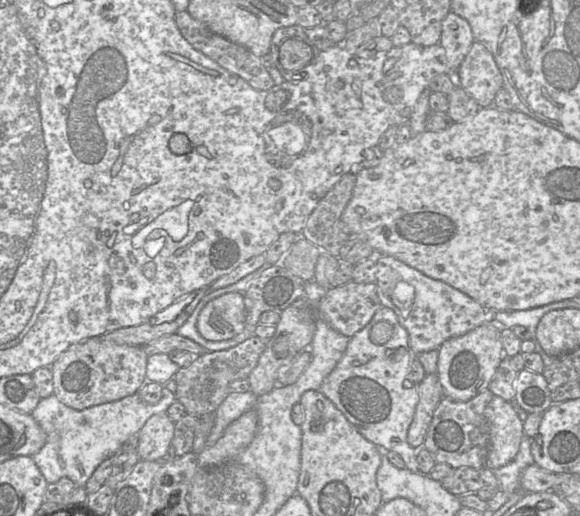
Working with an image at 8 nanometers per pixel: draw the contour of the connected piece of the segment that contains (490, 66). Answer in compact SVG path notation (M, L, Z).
M474 41L454 79L481 108L492 106L503 79L493 55L480 42Z

